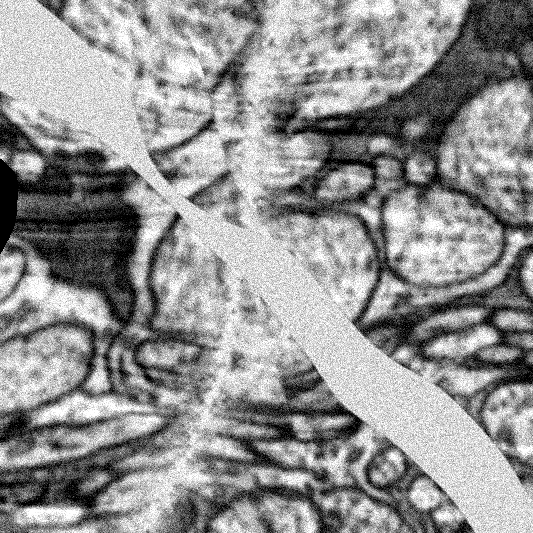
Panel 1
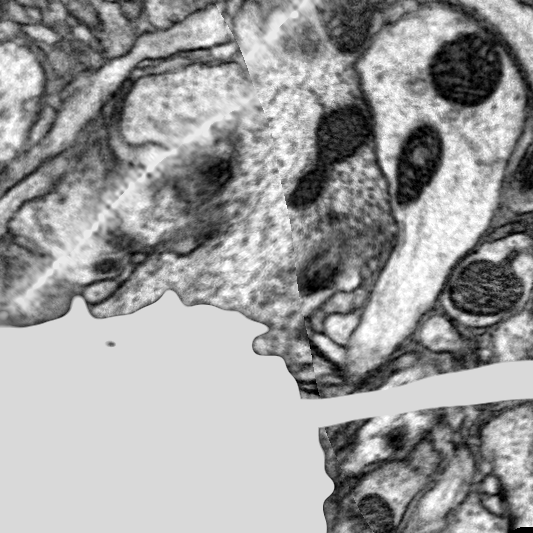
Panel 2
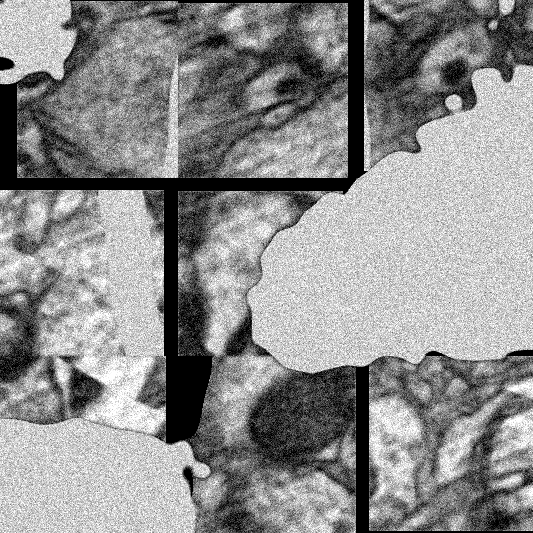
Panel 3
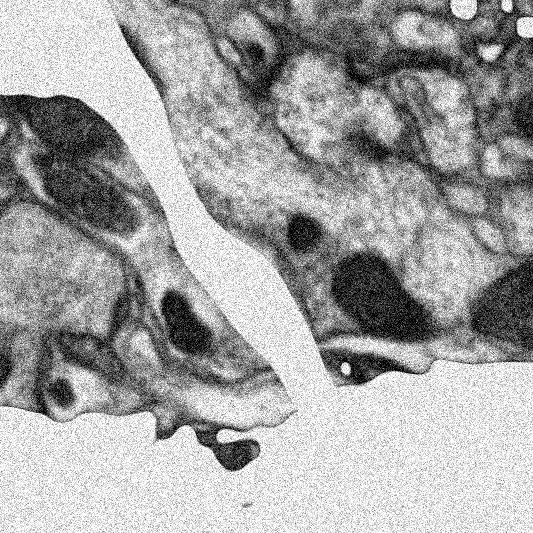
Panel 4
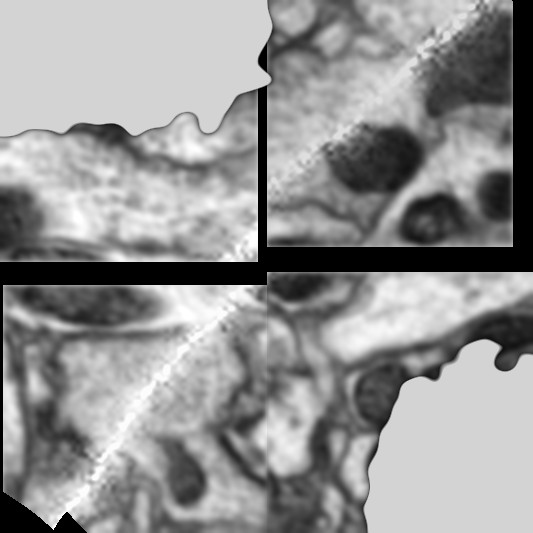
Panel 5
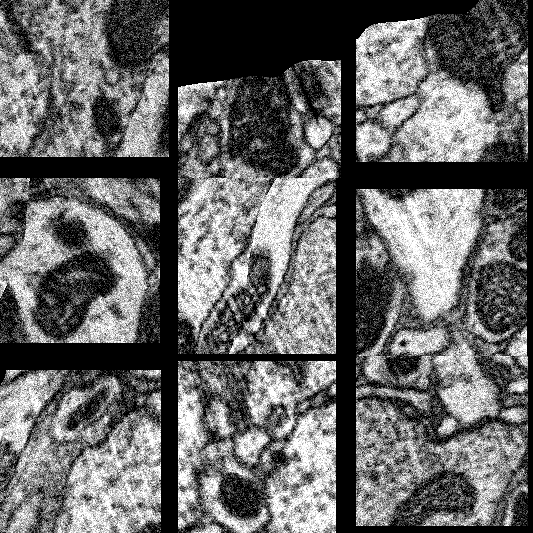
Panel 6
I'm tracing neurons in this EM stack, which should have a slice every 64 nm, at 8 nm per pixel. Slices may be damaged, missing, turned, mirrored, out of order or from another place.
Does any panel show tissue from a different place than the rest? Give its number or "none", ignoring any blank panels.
1

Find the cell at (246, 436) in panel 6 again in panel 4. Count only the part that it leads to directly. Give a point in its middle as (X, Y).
(376, 35)

